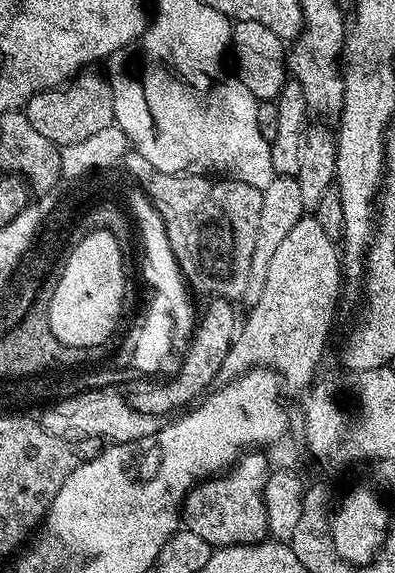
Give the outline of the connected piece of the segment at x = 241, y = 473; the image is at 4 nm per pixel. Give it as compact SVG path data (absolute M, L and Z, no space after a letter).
M245 451L232 466L220 475L197 482L185 495L181 505L181 520L199 539L207 539L214 547L222 545L254 545L266 540L267 511L265 510L265 484L271 464L261 451Z

